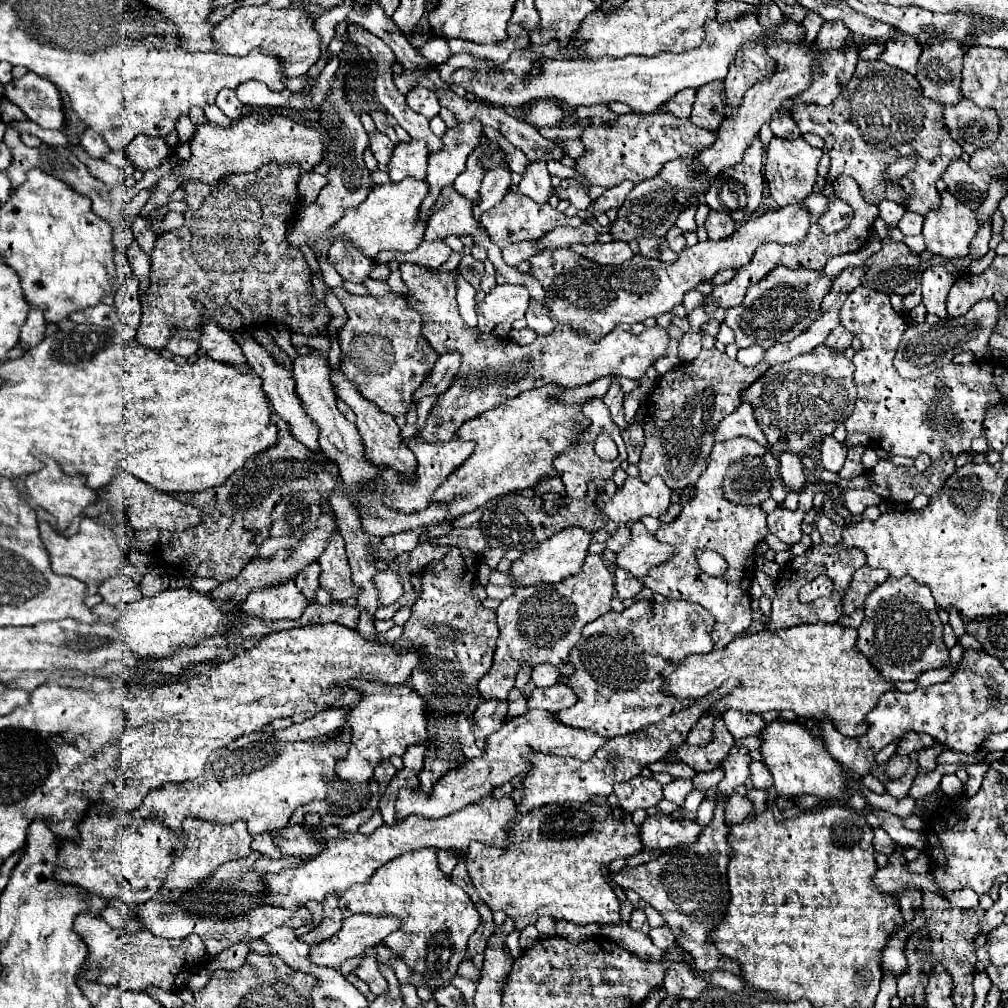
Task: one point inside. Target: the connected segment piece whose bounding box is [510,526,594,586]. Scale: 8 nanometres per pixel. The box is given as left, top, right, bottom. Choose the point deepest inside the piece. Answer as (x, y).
(562, 555)

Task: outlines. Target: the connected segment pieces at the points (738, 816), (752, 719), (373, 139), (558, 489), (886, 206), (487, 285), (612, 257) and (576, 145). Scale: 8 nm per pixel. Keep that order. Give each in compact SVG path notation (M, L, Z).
M732 794L732 798L728 798L724 812L726 812L726 824L728 826L742 822L748 816L754 816L754 808L752 808L750 800L740 796L740 794Z
M728 710L728 712L722 714L722 720L724 720L726 728L730 730L730 734L736 740L752 736L752 734L758 734L764 728L764 722L762 722L760 714L746 714L746 712Z
M374 132L370 134L370 150L374 154L374 158L380 162L380 164L388 164L390 158L392 158L392 150L394 150L394 144L390 142L390 138L382 132Z
M556 476L556 478L544 478L544 480L540 480L540 482L538 482L538 486L536 486L536 492L538 492L538 494L556 492L556 494L560 494L560 496L566 496L566 494L564 494L564 484L560 482L560 476Z
M883 200L879 204L879 217L887 225L897 224L906 212L906 208L894 201Z
M484 262L484 266L486 266L486 272L484 272L484 276L482 276L480 286L482 286L482 290L488 294L488 292L496 286L496 270L494 270L492 262Z
M614 240L608 244L596 242L596 244L576 244L572 246L574 252L578 252L580 256L596 262L596 264L622 264L626 260L630 260L634 256L634 252L630 250L630 246L622 240Z
M558 138L558 140L554 140L554 144L560 146L566 152L566 156L570 156L570 158L580 158L584 154L584 146L578 138L574 138L574 140L560 140Z

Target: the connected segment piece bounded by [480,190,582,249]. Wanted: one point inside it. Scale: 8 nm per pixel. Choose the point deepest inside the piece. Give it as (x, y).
(524, 219)

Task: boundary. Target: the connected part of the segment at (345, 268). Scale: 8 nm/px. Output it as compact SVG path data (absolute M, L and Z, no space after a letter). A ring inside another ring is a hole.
M336 238L328 252L328 262L336 268L336 272L350 282L364 282L372 270L372 258L368 258L360 248L352 246L344 238Z

